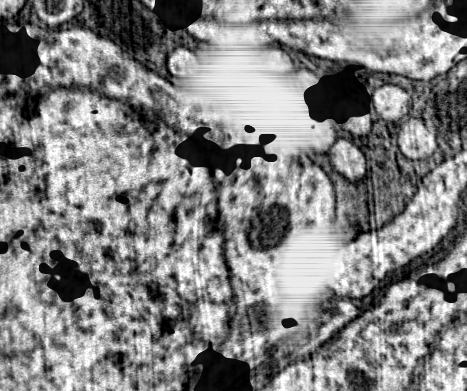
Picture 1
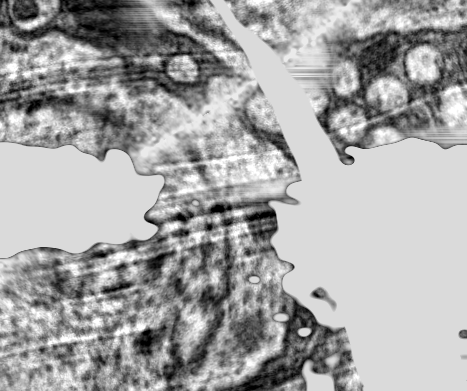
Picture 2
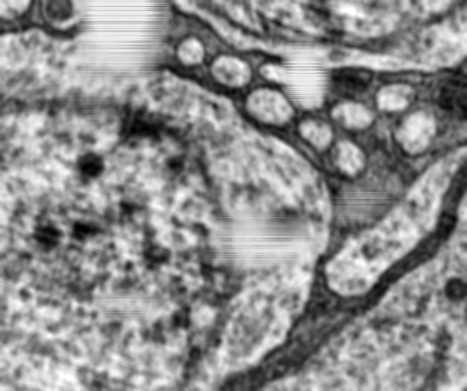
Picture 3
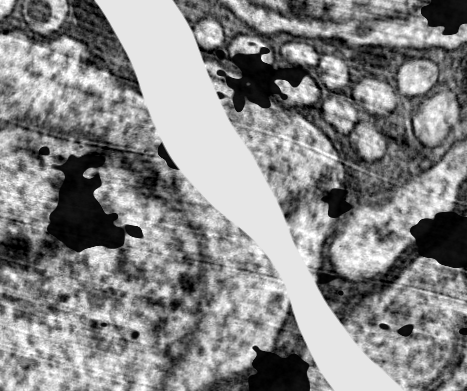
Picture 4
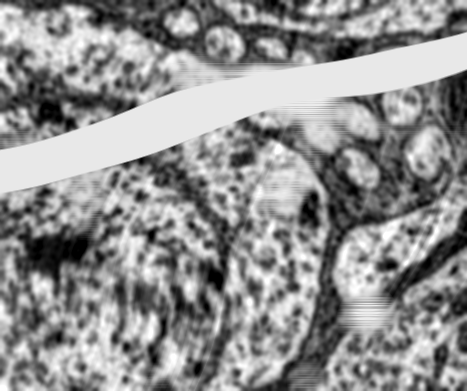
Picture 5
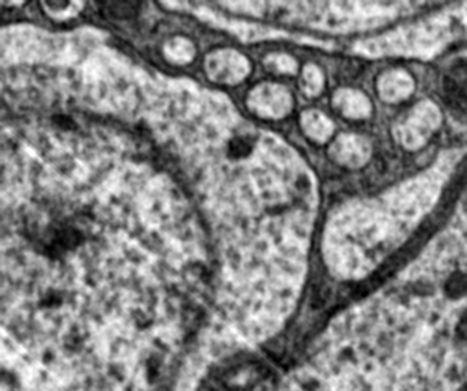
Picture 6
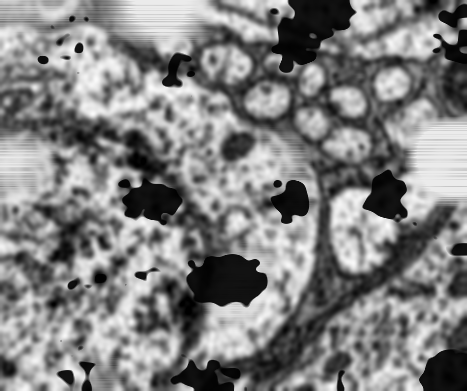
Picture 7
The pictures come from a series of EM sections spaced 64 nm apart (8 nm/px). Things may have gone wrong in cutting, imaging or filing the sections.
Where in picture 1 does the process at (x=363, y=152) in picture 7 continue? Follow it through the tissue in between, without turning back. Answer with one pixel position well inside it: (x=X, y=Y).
(x=347, y=159)

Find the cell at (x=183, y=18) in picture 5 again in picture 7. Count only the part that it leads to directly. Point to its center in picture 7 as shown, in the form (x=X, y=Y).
(x=172, y=46)

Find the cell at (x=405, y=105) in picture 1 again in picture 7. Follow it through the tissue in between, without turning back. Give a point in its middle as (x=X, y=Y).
(x=392, y=85)

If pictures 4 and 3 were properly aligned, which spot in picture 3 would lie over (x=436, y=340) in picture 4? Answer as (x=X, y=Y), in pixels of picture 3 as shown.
(x=419, y=353)

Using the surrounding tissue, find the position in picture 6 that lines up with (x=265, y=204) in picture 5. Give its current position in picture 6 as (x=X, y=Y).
(x=260, y=199)

